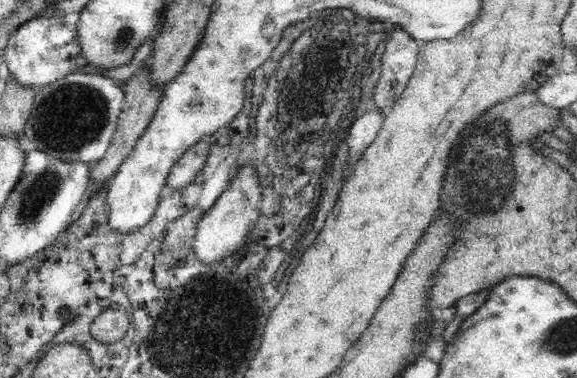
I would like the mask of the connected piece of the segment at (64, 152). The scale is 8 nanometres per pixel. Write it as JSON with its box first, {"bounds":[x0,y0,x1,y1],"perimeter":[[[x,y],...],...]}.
{"bounds":[24,74,123,160],"perimeter":[[[67,74],[37,90],[24,140],[28,147],[61,159],[99,160],[109,148],[123,106],[123,92],[115,79],[101,74]]]}

